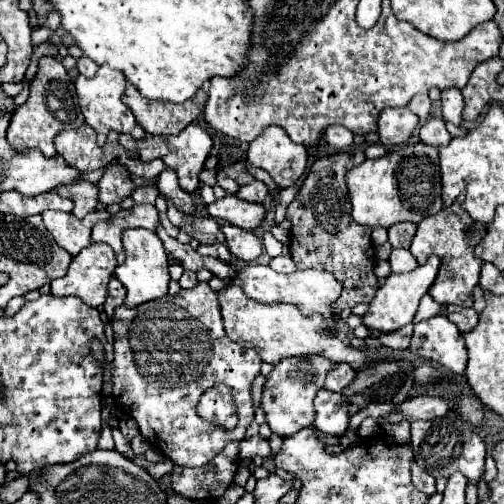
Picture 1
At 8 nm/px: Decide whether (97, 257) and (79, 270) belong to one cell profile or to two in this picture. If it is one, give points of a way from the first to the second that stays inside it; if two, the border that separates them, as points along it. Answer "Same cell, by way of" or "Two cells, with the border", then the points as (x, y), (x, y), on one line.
Same cell, by way of (80, 269)

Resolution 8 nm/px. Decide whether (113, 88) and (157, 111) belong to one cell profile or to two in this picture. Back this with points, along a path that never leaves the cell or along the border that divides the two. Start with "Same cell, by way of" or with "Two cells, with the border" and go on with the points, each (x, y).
Two cells, with the border (128, 83), (126, 83), (126, 88), (122, 95), (123, 104), (131, 109), (136, 121), (148, 134)

